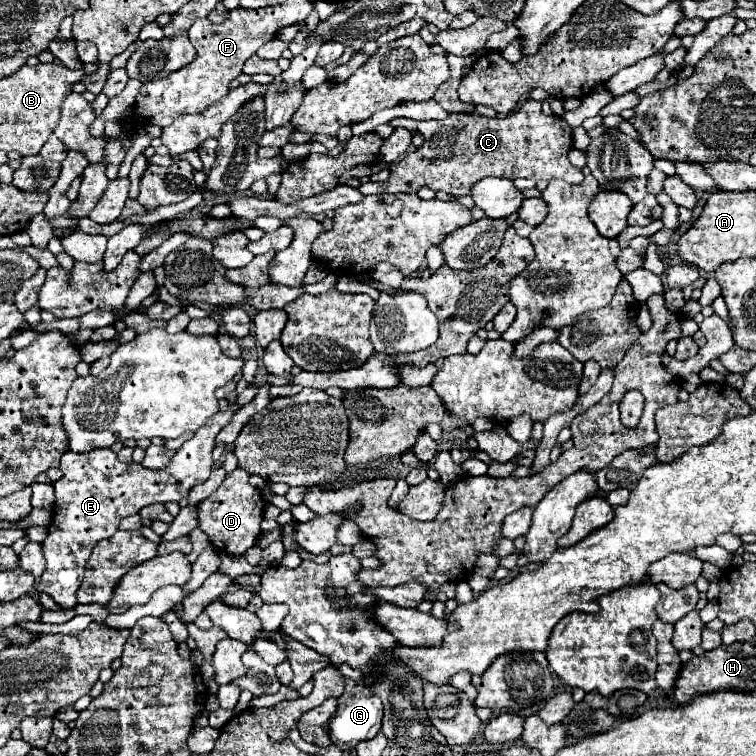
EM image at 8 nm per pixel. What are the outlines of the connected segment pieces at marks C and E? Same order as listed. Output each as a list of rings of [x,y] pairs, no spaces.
[[[525,100],[523,106],[505,118],[487,118],[481,114],[449,114],[445,120],[423,120],[423,122],[413,122],[405,120],[403,128],[415,130],[423,134],[425,142],[421,148],[417,148],[413,154],[399,158],[395,164],[389,168],[389,178],[385,182],[365,182],[359,186],[363,194],[381,194],[381,192],[417,192],[421,186],[429,186],[431,190],[443,190],[453,196],[465,196],[471,190],[471,184],[475,180],[481,180],[485,176],[499,176],[499,178],[529,178],[529,180],[565,180],[569,184],[579,184],[583,182],[583,172],[575,166],[569,164],[567,152],[571,150],[571,128],[569,124],[559,118],[559,116],[547,116],[541,112],[541,102],[537,100]]]
[[[249,384],[245,392],[239,394],[237,404],[231,404],[229,410],[217,412],[203,428],[195,432],[195,436],[185,442],[177,454],[173,456],[171,464],[161,470],[147,470],[143,464],[137,462],[121,462],[117,454],[111,448],[101,448],[95,452],[85,454],[73,454],[65,452],[61,456],[61,470],[63,478],[59,478],[55,486],[55,506],[53,506],[53,520],[49,524],[49,534],[43,542],[43,556],[47,560],[45,572],[41,576],[41,582],[37,584],[39,592],[49,594],[55,598],[55,602],[63,608],[73,608],[77,604],[75,592],[81,584],[83,570],[87,556],[91,554],[91,548],[95,542],[113,536],[117,532],[119,522],[125,516],[137,514],[143,506],[155,504],[155,502],[179,502],[187,498],[189,490],[195,484],[201,484],[209,478],[213,468],[213,448],[215,448],[215,436],[223,426],[229,424],[233,412],[251,402],[251,398],[257,394],[257,388]]]

